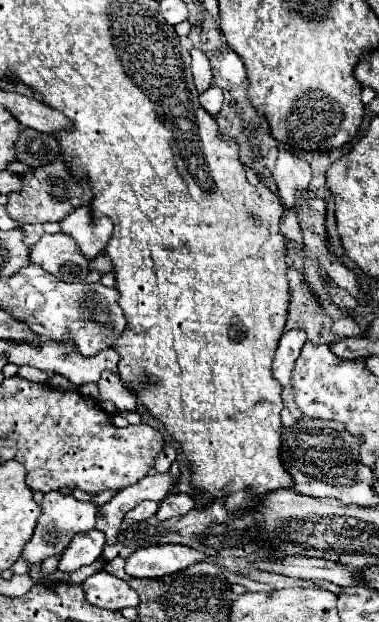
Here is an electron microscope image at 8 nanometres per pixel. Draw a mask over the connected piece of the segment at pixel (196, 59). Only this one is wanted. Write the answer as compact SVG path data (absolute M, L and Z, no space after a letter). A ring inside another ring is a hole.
M191 48L191 70L193 70L193 80L195 80L195 86L199 92L203 92L205 88L211 86L213 82L213 74L211 74L211 64L209 60L205 58L205 54L197 48Z

